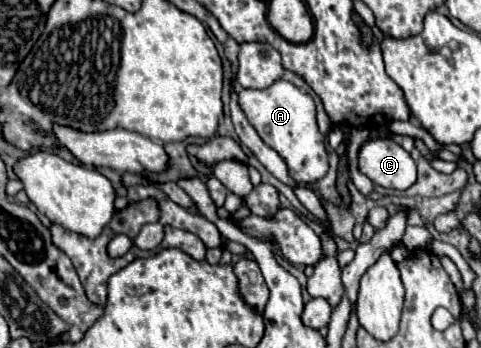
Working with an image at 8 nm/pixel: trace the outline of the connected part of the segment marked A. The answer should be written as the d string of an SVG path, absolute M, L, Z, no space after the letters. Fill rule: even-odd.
M276 80L266 90L240 90L240 106L260 138L274 148L286 162L290 176L298 184L314 184L328 172L326 140L316 124L316 108L312 96L286 80Z

